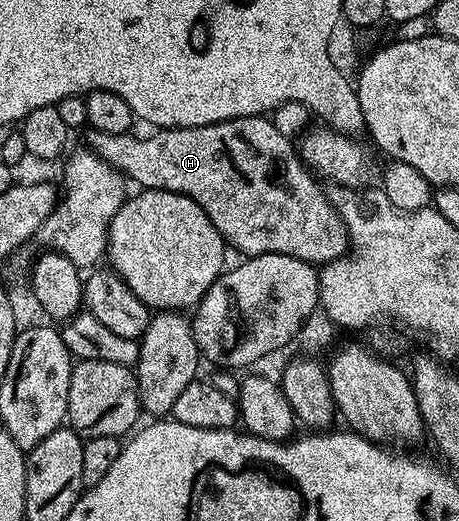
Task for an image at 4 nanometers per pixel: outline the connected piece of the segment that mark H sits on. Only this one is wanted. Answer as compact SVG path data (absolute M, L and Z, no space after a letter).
M251 115L250 117L238 117L230 121L222 121L221 123L211 123L210 125L202 125L201 127L170 127L167 129L156 129L145 139L139 139L136 133L127 135L115 135L114 133L102 133L101 131L93 131L91 129L83 132L87 150L93 151L102 161L106 161L114 170L119 171L125 180L137 183L137 188L147 189L149 191L173 191L179 195L190 197L197 205L204 210L206 217L210 217L210 221L214 225L214 229L218 229L218 233L224 238L225 244L229 248L232 247L236 251L241 251L244 257L260 254L284 254L290 257L301 259L304 262L313 265L323 265L325 263L333 263L336 259L343 259L349 254L350 244L348 242L348 230L346 225L340 219L340 214L336 212L336 206L333 205L327 190L323 191L319 187L317 176L313 172L307 170L298 154L297 148L294 146L293 140L289 136L283 135L279 126L271 118L263 115Z

